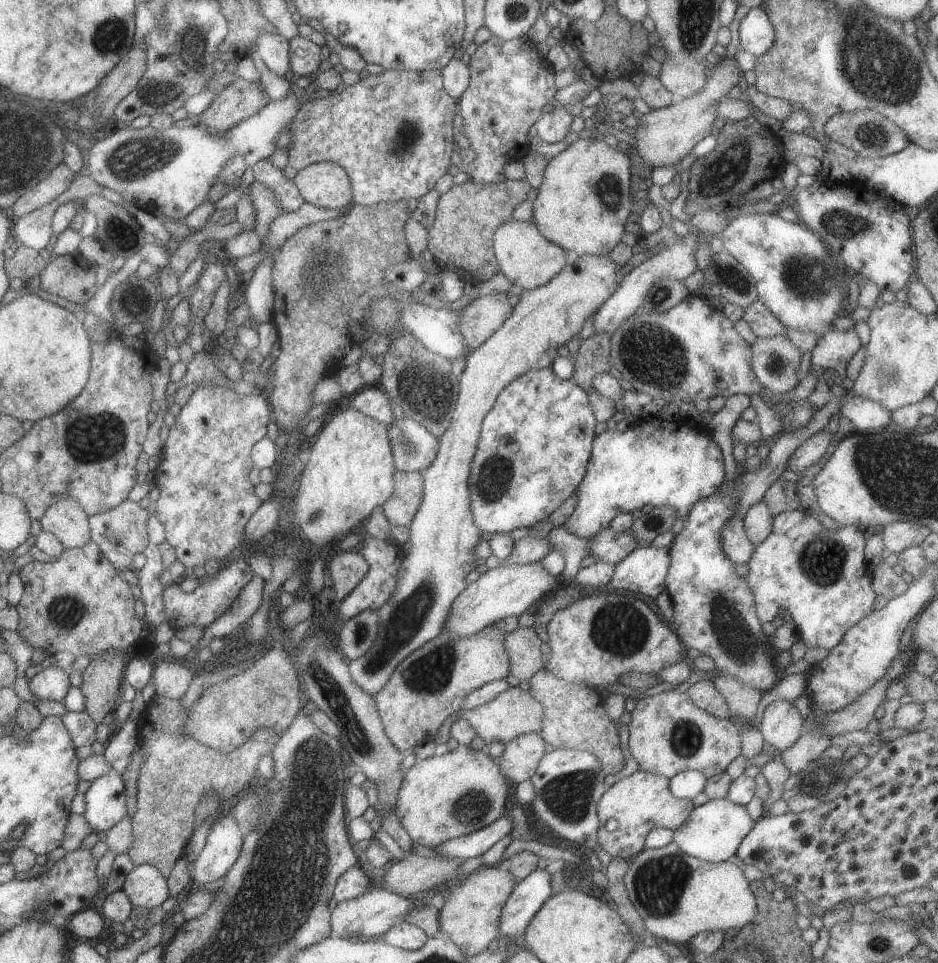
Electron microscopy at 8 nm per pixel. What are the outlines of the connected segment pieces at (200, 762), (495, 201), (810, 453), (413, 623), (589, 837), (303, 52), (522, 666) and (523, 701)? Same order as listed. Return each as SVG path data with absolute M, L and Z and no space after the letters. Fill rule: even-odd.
M154 695L144 706L135 723L136 745L142 747L145 758L143 758L143 764L139 768L136 782L135 814L130 819L131 846L127 850L127 855L134 866L141 864L155 866L165 879L169 877L173 864L182 856L183 850L187 846L187 839L193 830L195 806L201 800L201 796L207 790L213 790L219 796L219 801L222 802L249 787L256 779L257 760L273 751L273 746L282 733L277 730L257 728L255 734L251 734L247 742L237 746L232 752L223 754L195 742L193 738L189 738L183 732L183 724L185 724L187 714L189 714L189 709L183 708L179 699L169 700L165 696Z
M507 177L485 186L469 181L452 185L447 192L440 194L433 226L427 229L427 250L433 255L433 261L441 270L463 270L468 282L484 285L499 271L492 248L493 234L501 224L512 220L513 210L526 201L529 189L526 179Z
M823 428L815 434L811 434L807 440L803 440L801 444L795 448L794 454L789 456L787 460L786 470L793 471L801 476L803 470L817 463L819 458L825 454L829 443L837 433L829 433L829 430Z
M609 254L605 256L579 256L573 263L567 263L561 272L553 276L547 284L535 290L524 290L519 296L519 302L515 304L511 316L501 324L501 327L493 332L481 344L479 348L470 352L465 359L463 368L458 378L458 396L454 405L453 416L449 428L438 440L436 456L433 462L419 470L422 478L422 498L419 509L415 512L409 526L409 539L400 546L402 550L401 564L397 568L395 576L396 584L389 599L377 610L377 636L371 644L371 648L358 658L351 660L347 665L349 678L361 688L361 692L373 696L383 688L383 684L389 681L393 670L403 658L409 656L413 650L422 646L425 642L438 636L445 626L453 600L466 587L465 577L476 567L476 545L483 537L473 524L473 516L469 512L469 464L477 447L481 422L485 414L489 412L495 403L499 392L512 382L517 376L531 370L549 368L553 360L558 357L557 348L566 346L573 336L579 335L583 322L594 316L594 313L609 299L609 296L617 290L619 282L627 274L627 266L618 266L611 260Z
M563 749L545 752L529 778L535 790L535 796L529 804L537 818L545 822L551 832L557 834L559 838L577 843L580 850L585 848L593 852L601 863L601 871L612 860L597 842L599 820L596 806L607 788L603 784L603 779L599 760L591 752Z
M296 35L288 41L288 48L289 70L293 78L303 76L310 79L313 74L317 74L319 64L323 60L319 46Z
M519 627L503 633L503 646L510 661L510 674L519 681L528 681L533 674L544 668L541 656L542 641L534 627Z
M509 687L486 704L465 710L460 714L464 720L469 722L476 736L485 742L485 746L489 746L491 742L505 744L529 732L540 734L543 708L537 703L537 700L533 699L533 696L530 696L528 691L523 691L518 687Z

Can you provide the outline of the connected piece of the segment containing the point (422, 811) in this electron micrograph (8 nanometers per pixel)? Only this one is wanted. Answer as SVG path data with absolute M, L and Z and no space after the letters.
M459 744L451 752L440 749L433 757L416 760L404 773L394 814L413 844L434 849L500 818L505 813L509 787L509 782L487 753Z

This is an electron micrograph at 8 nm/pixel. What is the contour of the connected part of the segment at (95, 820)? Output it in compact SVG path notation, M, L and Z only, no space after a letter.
M113 768L91 782L84 801L83 816L92 832L106 832L127 816L124 780Z

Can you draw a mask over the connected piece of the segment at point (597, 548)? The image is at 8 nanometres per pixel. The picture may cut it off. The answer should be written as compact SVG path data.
M609 525L585 540L589 544L589 556L595 556L597 561L605 564L617 564L638 548L631 530L617 533Z

